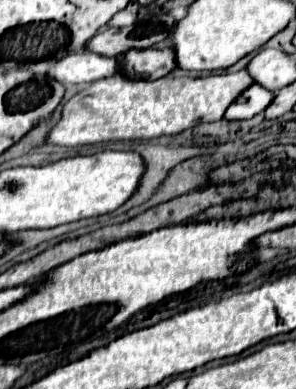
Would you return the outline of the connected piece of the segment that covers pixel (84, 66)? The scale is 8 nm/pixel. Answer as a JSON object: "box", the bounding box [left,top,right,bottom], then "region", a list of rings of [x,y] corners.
{"box":[50,50,120,85],"region":[[[88,50],[68,53],[64,59],[54,61],[50,69],[50,75],[64,85],[86,85],[116,73],[120,73],[118,59],[110,59]]]}

